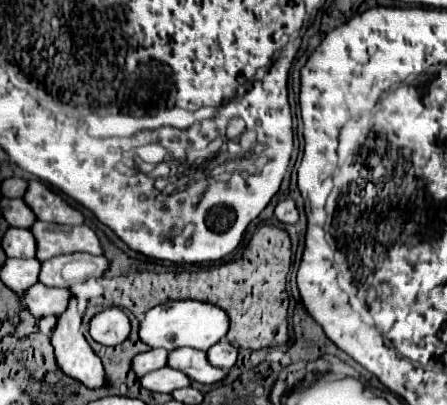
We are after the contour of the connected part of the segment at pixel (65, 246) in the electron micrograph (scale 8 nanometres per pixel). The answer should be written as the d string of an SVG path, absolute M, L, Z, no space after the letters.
M35 222L31 228L37 252L35 258L45 262L59 254L73 254L73 252L87 252L93 256L101 256L101 244L95 232L81 224L81 226L59 226L49 222Z

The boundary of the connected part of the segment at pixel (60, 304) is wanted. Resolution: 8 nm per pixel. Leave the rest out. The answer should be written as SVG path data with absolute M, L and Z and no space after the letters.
M33 284L29 286L23 294L21 294L21 302L25 304L25 308L35 316L49 316L49 314L57 314L65 310L65 300L69 300L69 290L61 290L61 288L47 288L43 284Z

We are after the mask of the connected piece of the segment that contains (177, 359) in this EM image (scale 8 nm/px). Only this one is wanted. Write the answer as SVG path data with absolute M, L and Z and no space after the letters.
M175 348L173 352L169 352L167 366L181 370L191 380L201 382L201 384L213 384L227 376L227 372L223 372L219 368L211 368L205 352L193 350L193 348Z

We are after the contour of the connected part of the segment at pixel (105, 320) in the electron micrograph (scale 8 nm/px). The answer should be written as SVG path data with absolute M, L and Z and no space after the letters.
M107 308L95 314L89 322L89 334L95 342L103 346L117 346L129 336L129 318L121 308Z

